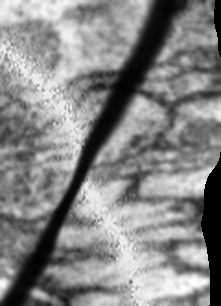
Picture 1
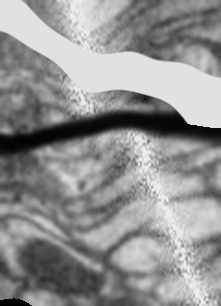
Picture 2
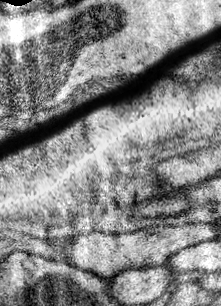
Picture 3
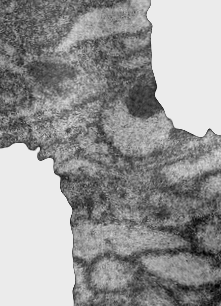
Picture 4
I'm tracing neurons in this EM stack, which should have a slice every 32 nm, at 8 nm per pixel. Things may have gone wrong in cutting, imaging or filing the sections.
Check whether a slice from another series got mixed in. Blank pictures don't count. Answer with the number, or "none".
none

